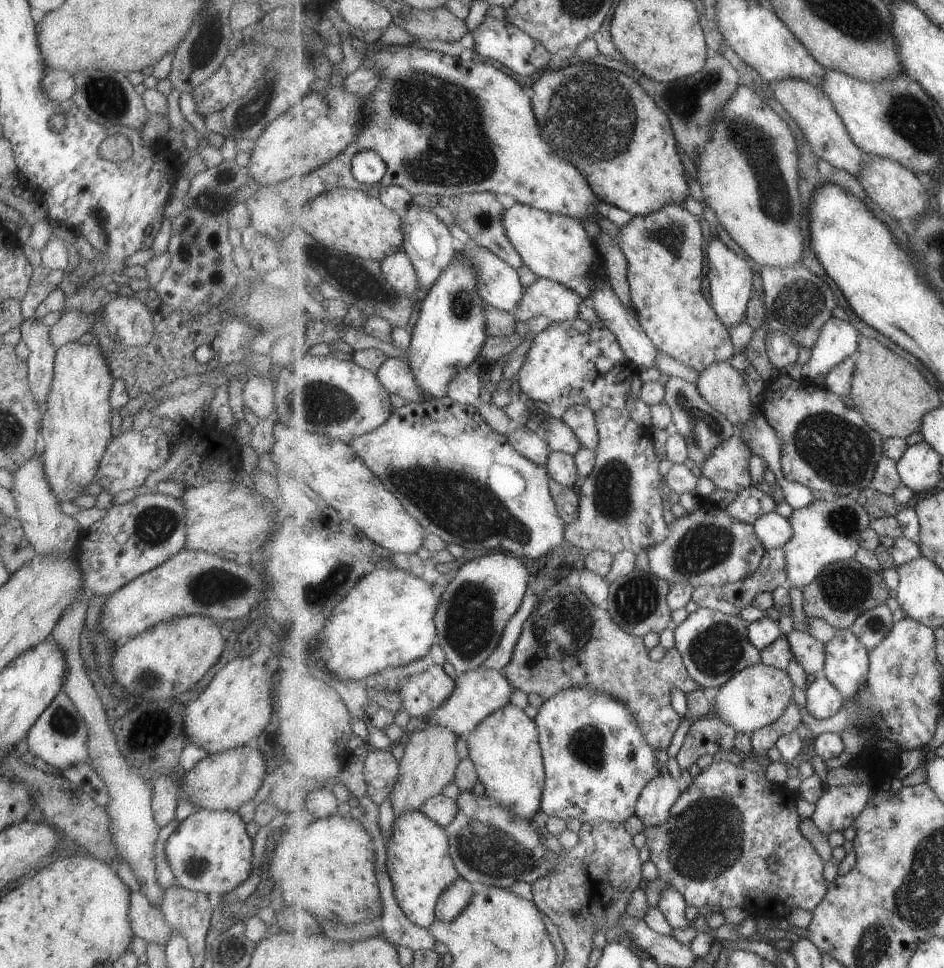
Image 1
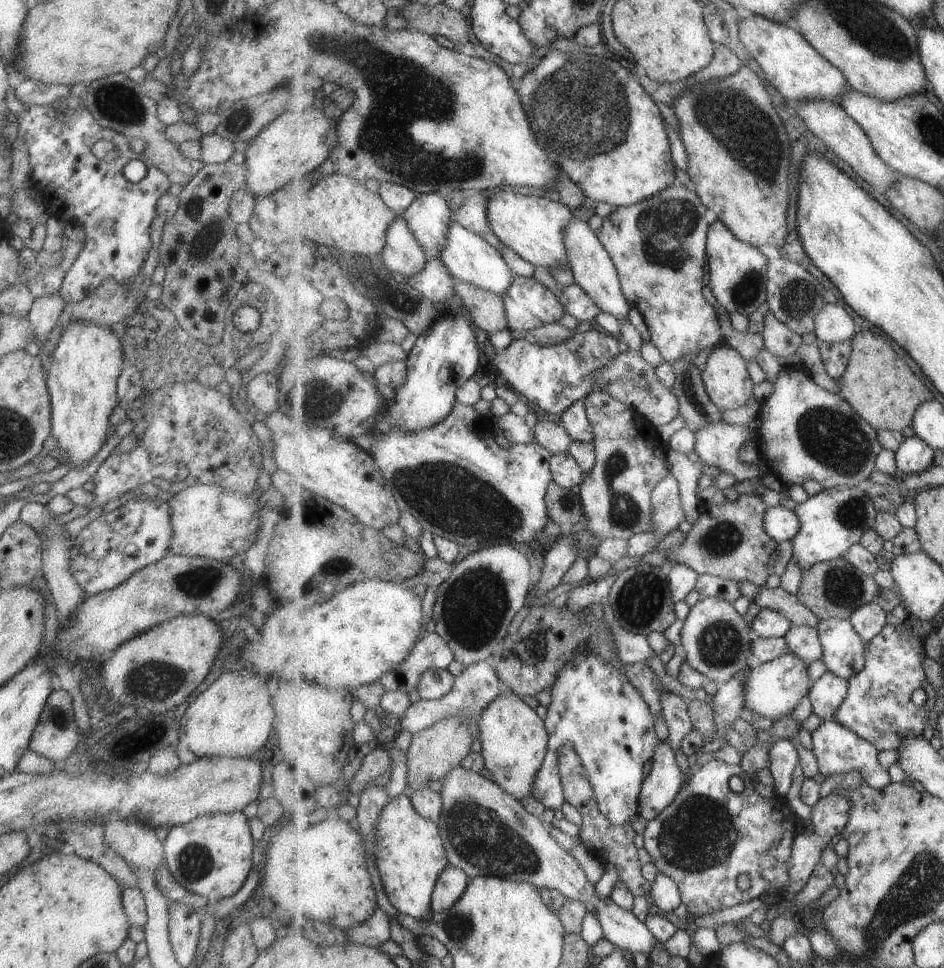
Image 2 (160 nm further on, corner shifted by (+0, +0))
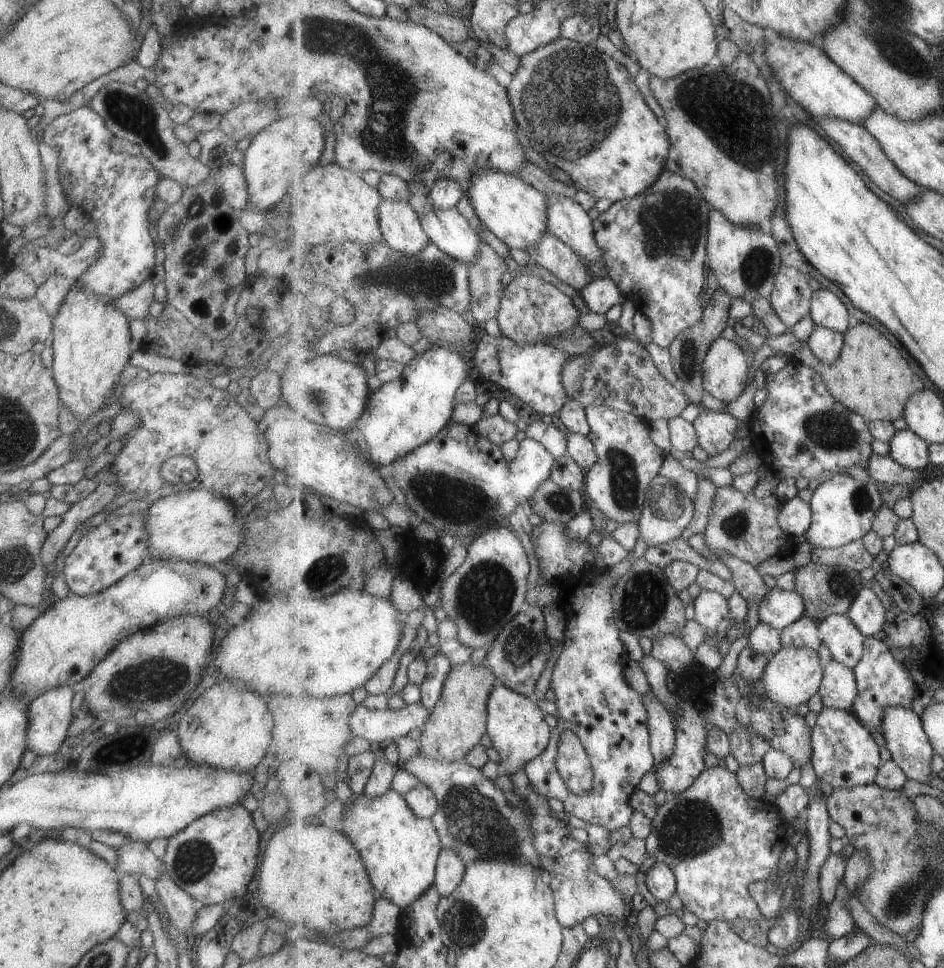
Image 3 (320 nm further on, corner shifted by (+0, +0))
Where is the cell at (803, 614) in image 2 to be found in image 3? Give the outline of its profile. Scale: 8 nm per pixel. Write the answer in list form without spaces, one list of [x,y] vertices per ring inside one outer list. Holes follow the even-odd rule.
[[[723,555],[721,560],[733,571],[733,582],[736,590],[739,591],[746,599],[749,605],[747,616],[749,620],[755,619],[756,624],[759,620],[760,604],[771,590],[765,586],[763,576],[752,564],[741,560],[741,557],[732,555]]]

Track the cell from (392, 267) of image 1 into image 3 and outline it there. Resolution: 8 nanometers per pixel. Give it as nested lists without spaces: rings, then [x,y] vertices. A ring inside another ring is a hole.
[[[384,199],[380,204],[380,225],[384,242],[408,255],[418,253],[430,241],[420,216],[408,200]]]

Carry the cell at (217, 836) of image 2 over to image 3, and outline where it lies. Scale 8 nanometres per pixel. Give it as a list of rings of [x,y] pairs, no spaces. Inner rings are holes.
[[[233,803],[197,817],[167,839],[163,857],[168,877],[202,905],[223,904],[238,899],[253,885],[263,835],[253,825],[250,812]]]

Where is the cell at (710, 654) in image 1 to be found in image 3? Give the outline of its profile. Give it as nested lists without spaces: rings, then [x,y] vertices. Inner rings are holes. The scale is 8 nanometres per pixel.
[[[702,589],[695,598],[694,620],[706,630],[705,640],[719,637],[725,640],[727,630],[735,625],[728,598],[720,592]]]

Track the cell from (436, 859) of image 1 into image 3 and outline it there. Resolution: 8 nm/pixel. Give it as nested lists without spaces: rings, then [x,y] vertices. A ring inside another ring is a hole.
[[[388,790],[380,797],[370,797],[365,792],[352,796],[353,803],[345,807],[339,828],[354,842],[368,868],[369,876],[378,896],[390,900],[402,909],[419,899],[436,882],[436,868],[444,844],[433,818],[421,818],[413,812],[404,795]]]

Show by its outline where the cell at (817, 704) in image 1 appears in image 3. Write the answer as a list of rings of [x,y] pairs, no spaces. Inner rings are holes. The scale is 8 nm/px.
[[[833,660],[825,666],[824,675],[819,692],[823,706],[852,711],[858,697],[858,682],[854,669]]]

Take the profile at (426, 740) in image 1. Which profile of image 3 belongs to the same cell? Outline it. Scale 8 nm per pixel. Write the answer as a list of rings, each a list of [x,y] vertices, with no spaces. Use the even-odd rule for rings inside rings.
[[[471,660],[452,665],[440,702],[423,727],[420,738],[422,755],[450,763],[465,760],[481,738],[488,734],[488,700],[495,688],[495,680],[497,676],[490,666],[478,665]]]

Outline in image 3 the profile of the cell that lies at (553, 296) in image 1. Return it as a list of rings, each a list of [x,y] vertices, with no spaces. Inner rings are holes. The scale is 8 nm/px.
[[[609,276],[597,277],[579,292],[591,312],[609,312],[615,304],[625,304],[627,294]]]

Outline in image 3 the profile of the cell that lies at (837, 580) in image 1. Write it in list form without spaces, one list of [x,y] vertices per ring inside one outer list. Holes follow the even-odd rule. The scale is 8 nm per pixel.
[[[813,560],[804,567],[795,570],[795,575],[795,589],[804,598],[806,614],[812,619],[816,619],[817,622],[835,613],[847,615],[861,589],[867,586],[867,582],[861,578],[859,571],[843,565],[827,566],[819,562],[813,562]]]

